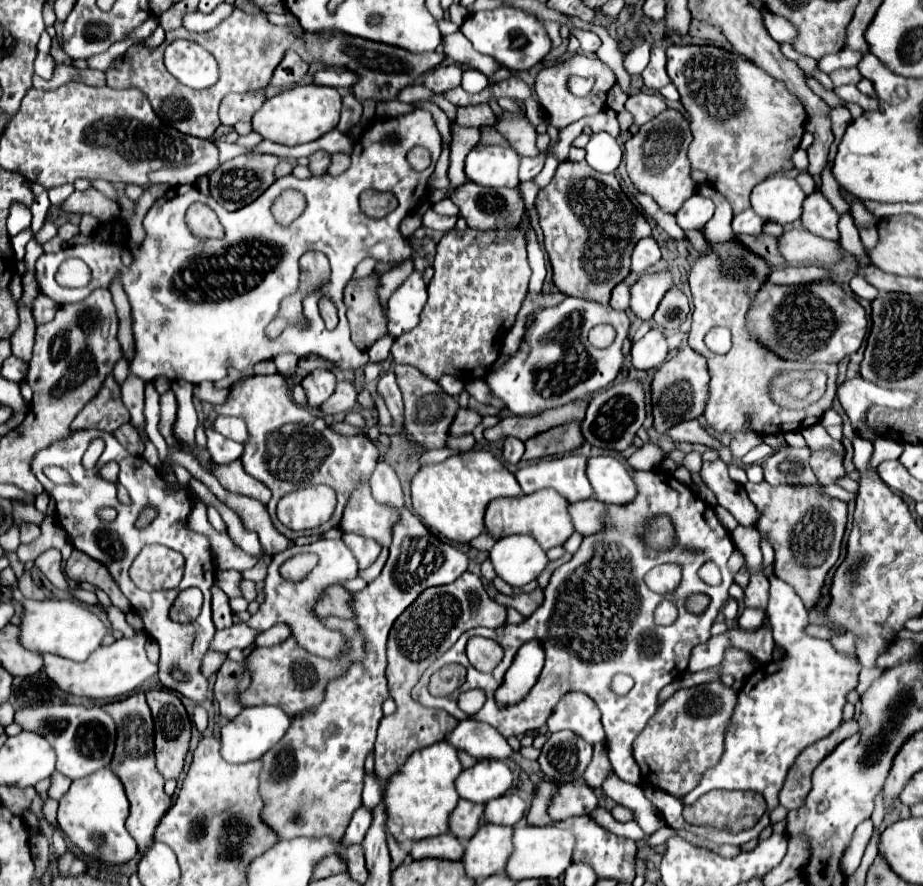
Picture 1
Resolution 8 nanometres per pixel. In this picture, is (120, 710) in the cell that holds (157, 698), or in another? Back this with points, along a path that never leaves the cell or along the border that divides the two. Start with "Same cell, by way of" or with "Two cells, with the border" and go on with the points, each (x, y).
Two cells, with the border (145, 690), (146, 700), (149, 704), (149, 707), (151, 708), (152, 716), (154, 719), (156, 766), (157, 769), (161, 772), (161, 775), (166, 779)

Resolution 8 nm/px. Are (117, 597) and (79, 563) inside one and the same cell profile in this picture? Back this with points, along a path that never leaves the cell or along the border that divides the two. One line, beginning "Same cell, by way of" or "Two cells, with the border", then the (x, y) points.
Same cell, by way of (91, 572)

